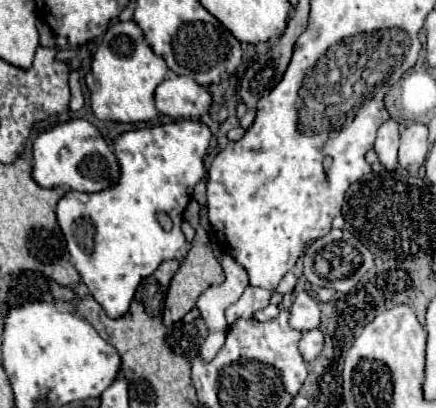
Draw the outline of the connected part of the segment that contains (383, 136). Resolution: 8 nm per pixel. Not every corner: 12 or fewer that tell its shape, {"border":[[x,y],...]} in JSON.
{"border":[[390,118],[378,128],[374,150],[386,170],[394,170],[398,122]]}

